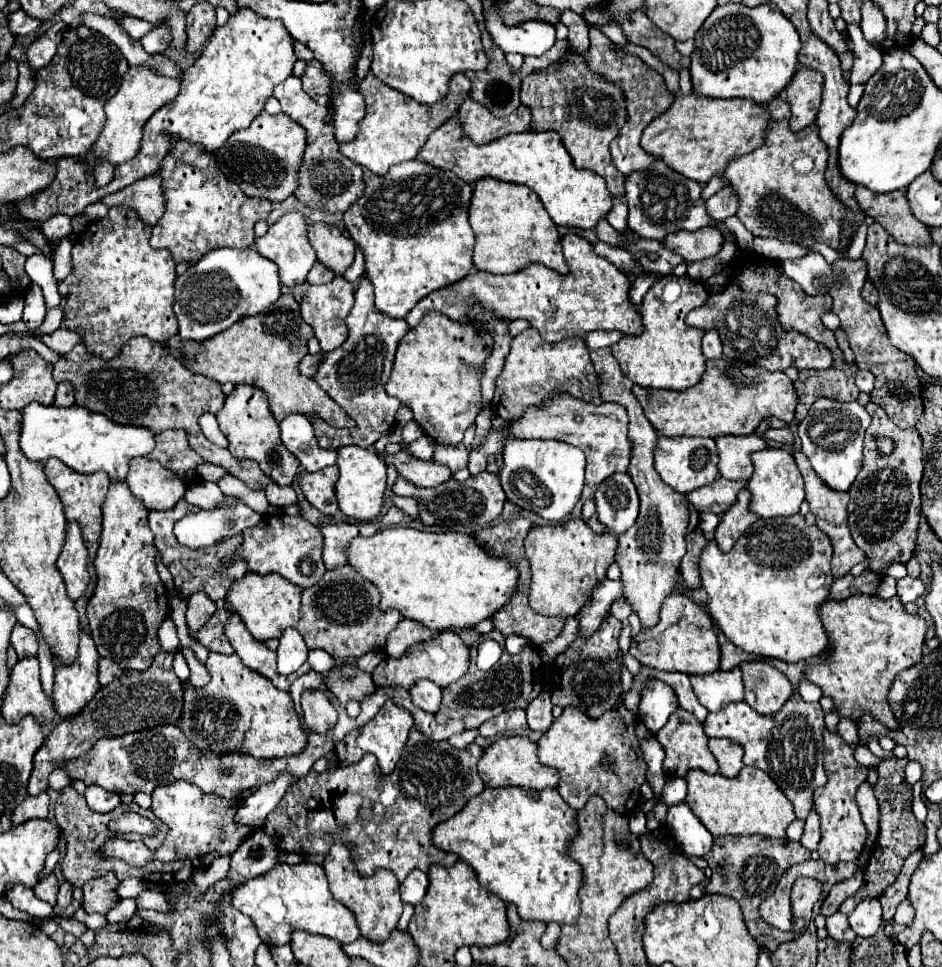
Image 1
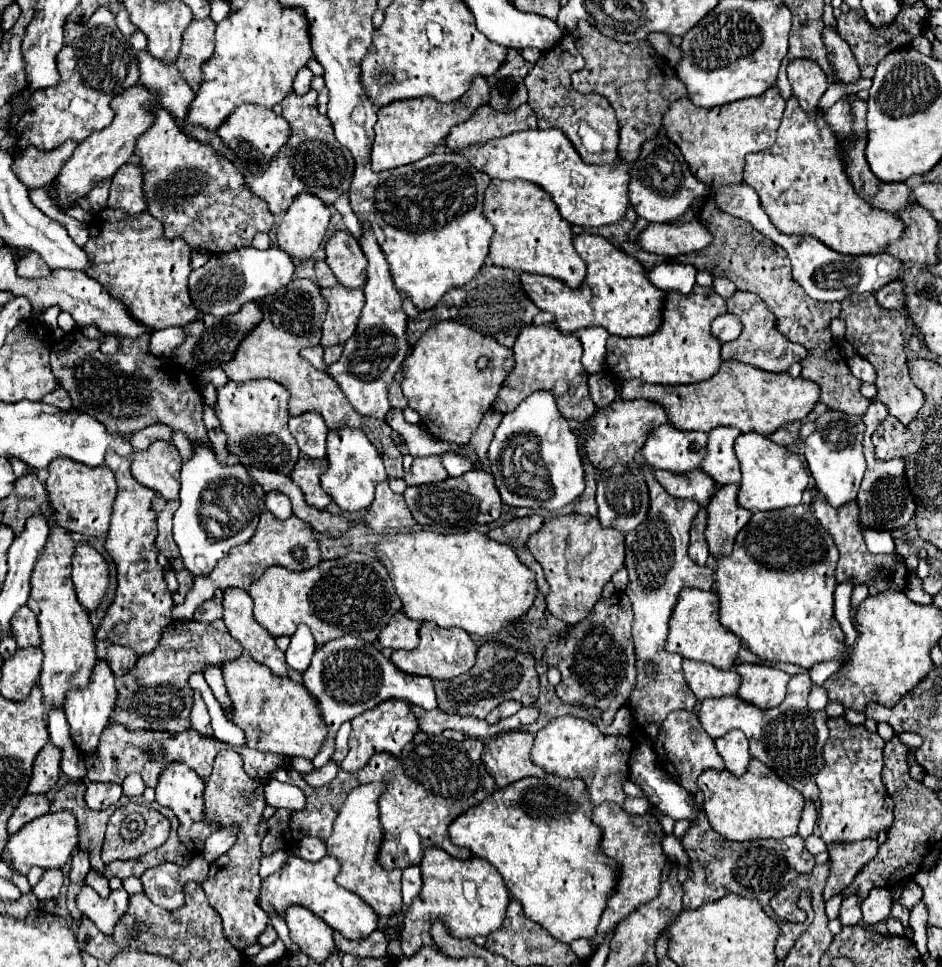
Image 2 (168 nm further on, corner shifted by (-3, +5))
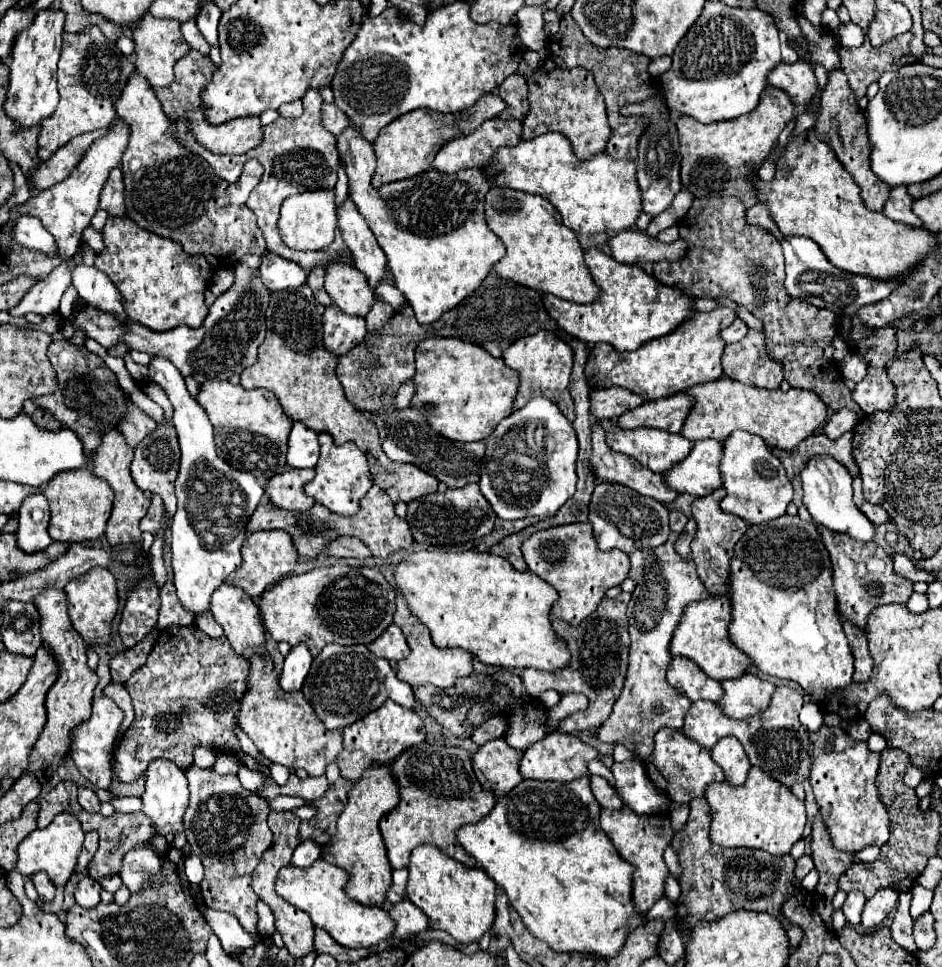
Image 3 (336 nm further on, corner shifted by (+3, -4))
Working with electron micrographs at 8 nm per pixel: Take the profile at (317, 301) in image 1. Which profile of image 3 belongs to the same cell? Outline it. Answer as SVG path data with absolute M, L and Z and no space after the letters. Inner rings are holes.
M329 305L323 315L323 345L333 355L343 355L359 345L367 335L365 319L343 313L337 305Z

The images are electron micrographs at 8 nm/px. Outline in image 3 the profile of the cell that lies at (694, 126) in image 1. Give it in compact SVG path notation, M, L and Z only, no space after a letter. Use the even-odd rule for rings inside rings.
M767 87L763 97L751 113L731 119L703 125L693 117L681 115L677 119L679 151L681 151L681 183L695 197L737 197L747 209L757 205L751 197L751 185L747 185L747 165L761 165L777 143L779 133L793 119L793 103L775 87Z

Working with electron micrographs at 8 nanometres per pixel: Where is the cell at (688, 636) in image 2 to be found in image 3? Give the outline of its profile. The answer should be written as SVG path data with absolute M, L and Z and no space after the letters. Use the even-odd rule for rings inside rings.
M707 597L705 601L689 603L673 633L669 653L673 657L691 659L709 677L713 677L717 681L741 677L749 665L749 657L731 643L729 635L727 635L729 621L731 621L731 601L727 597Z

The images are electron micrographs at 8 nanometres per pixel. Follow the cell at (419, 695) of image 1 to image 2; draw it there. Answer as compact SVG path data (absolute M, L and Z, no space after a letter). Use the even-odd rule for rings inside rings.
M343 636L317 648L311 666L303 674L305 688L317 698L321 716L329 726L329 734L337 734L339 726L355 716L375 708L383 700L401 698L425 710L437 708L433 680L427 676L409 676L401 672L381 650L361 638Z

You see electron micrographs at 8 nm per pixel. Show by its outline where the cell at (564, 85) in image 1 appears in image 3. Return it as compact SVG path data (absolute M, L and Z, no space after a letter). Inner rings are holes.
M551 55L531 77L527 77L527 85L529 113L523 119L523 139L533 139L549 131L559 131L571 141L573 153L579 161L587 161L593 155L605 151L611 137L611 127L607 123L605 101L597 91L591 73L581 67L569 69L561 57Z

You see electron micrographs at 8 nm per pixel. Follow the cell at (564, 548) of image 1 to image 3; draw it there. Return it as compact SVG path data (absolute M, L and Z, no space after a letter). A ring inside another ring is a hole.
M571 523L533 533L521 549L529 571L547 581L559 593L559 599L551 607L551 617L563 619L573 627L587 619L605 597L605 591L619 585L629 573L627 553L619 549L601 551L589 523Z

